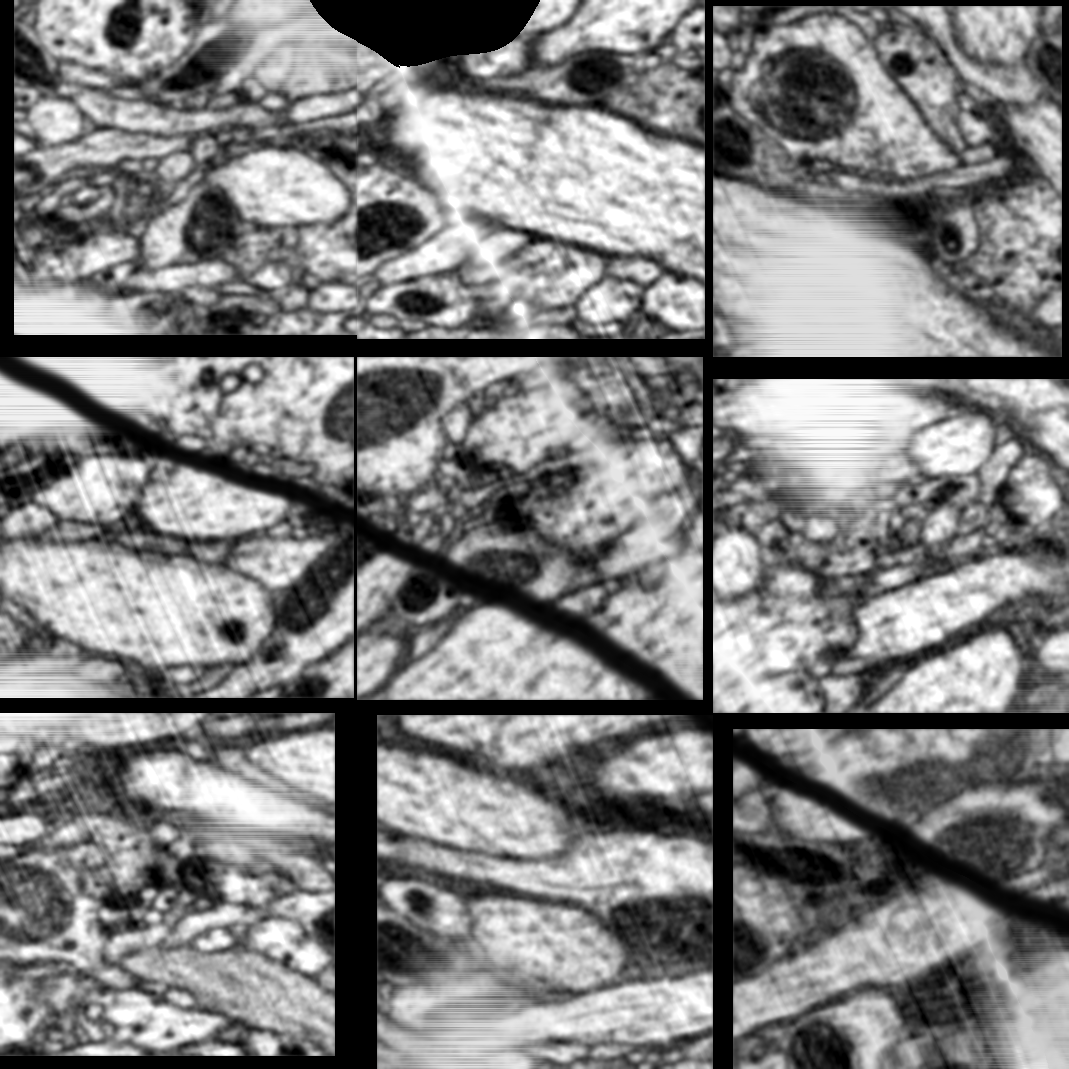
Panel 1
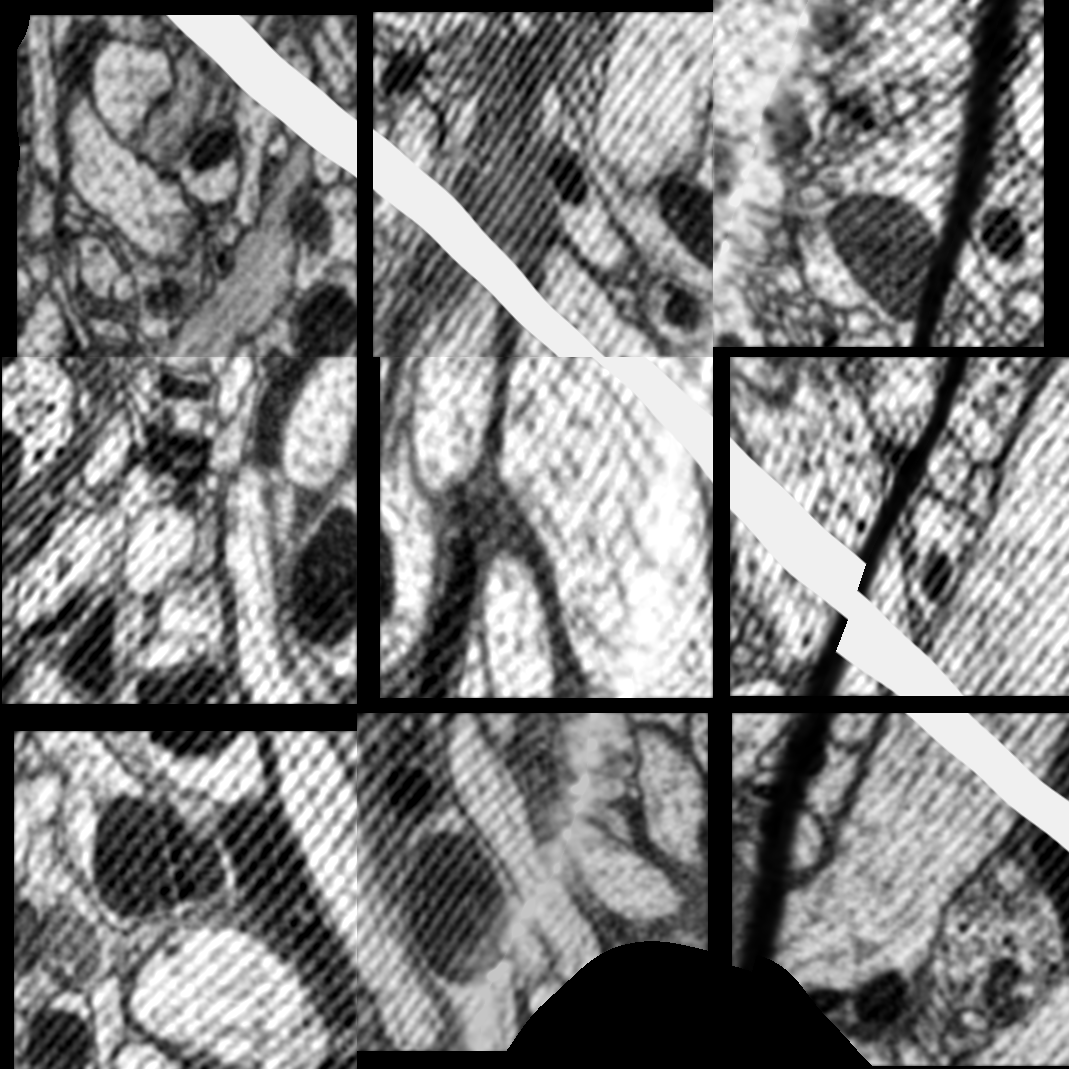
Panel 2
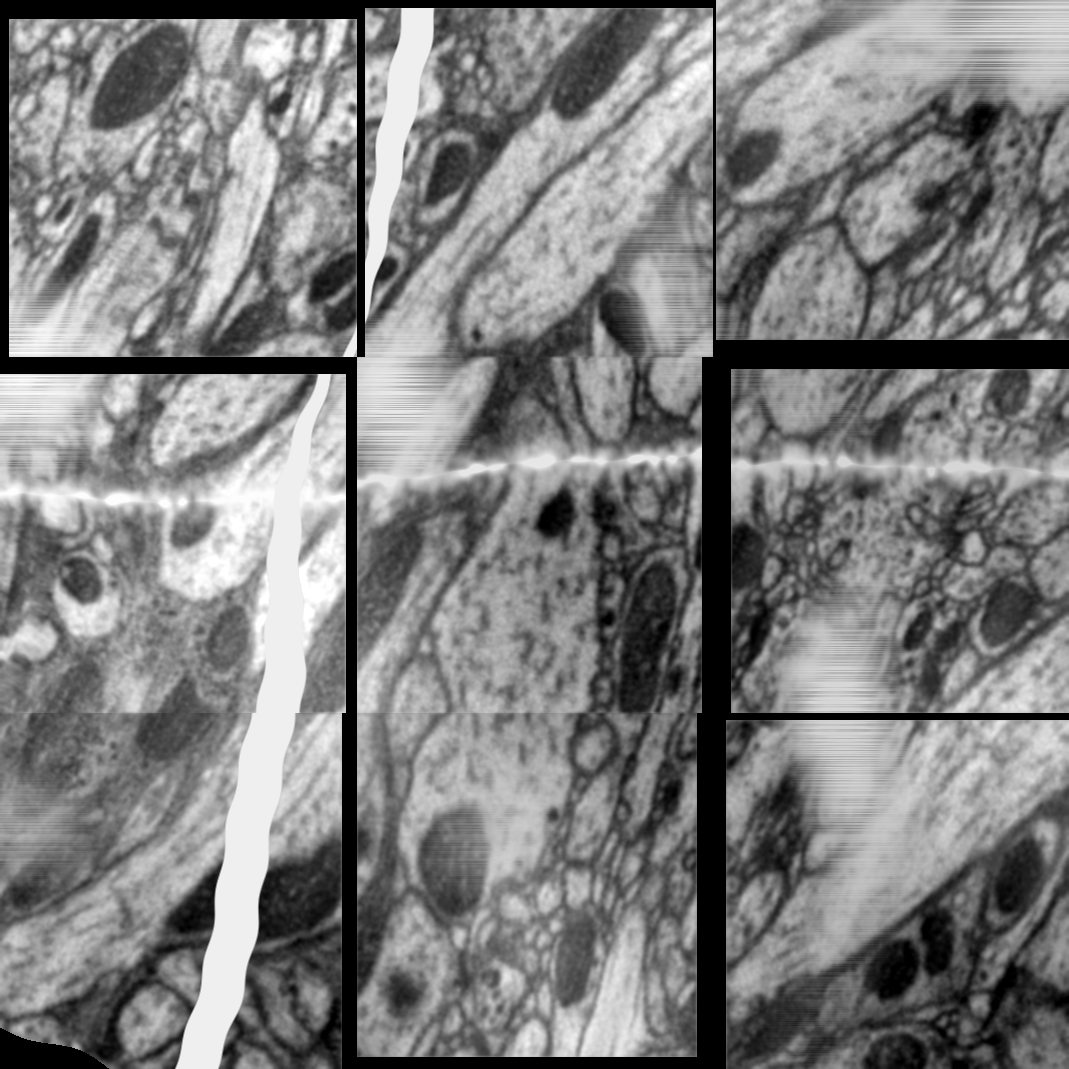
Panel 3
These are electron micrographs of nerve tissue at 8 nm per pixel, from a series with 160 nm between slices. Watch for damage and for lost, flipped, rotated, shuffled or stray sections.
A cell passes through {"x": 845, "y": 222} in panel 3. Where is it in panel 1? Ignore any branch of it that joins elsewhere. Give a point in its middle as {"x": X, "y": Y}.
{"x": 95, "y": 490}

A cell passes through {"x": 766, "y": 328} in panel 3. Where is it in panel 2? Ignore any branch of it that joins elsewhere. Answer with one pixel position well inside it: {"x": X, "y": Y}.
{"x": 749, "y": 54}

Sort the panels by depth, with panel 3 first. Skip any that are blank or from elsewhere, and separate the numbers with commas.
3, 1, 2

